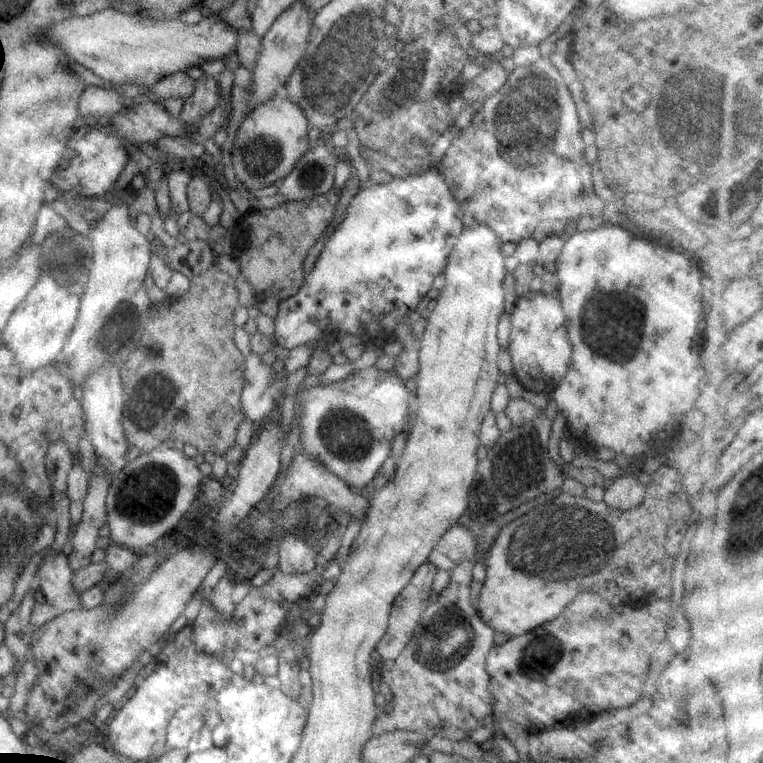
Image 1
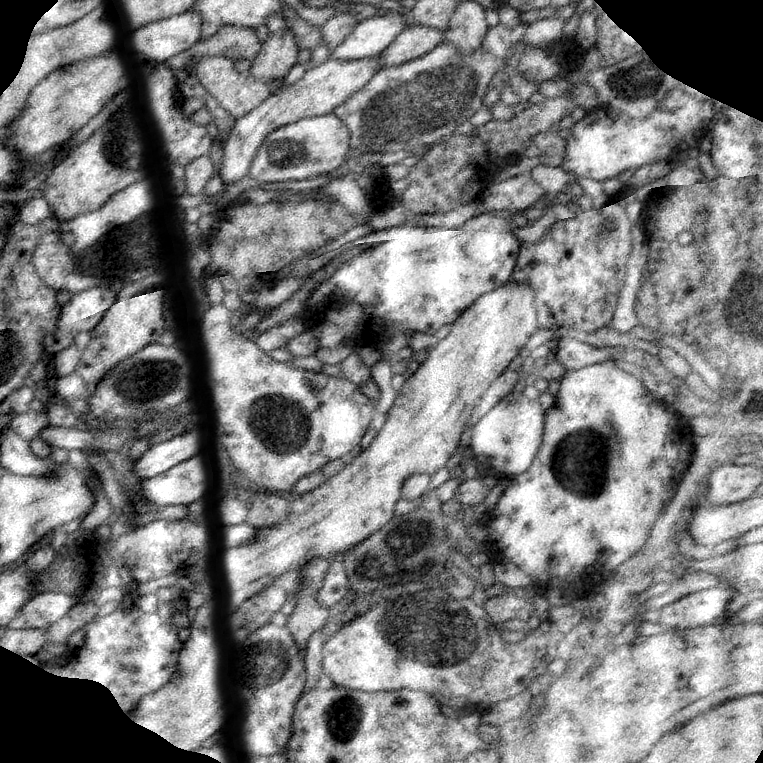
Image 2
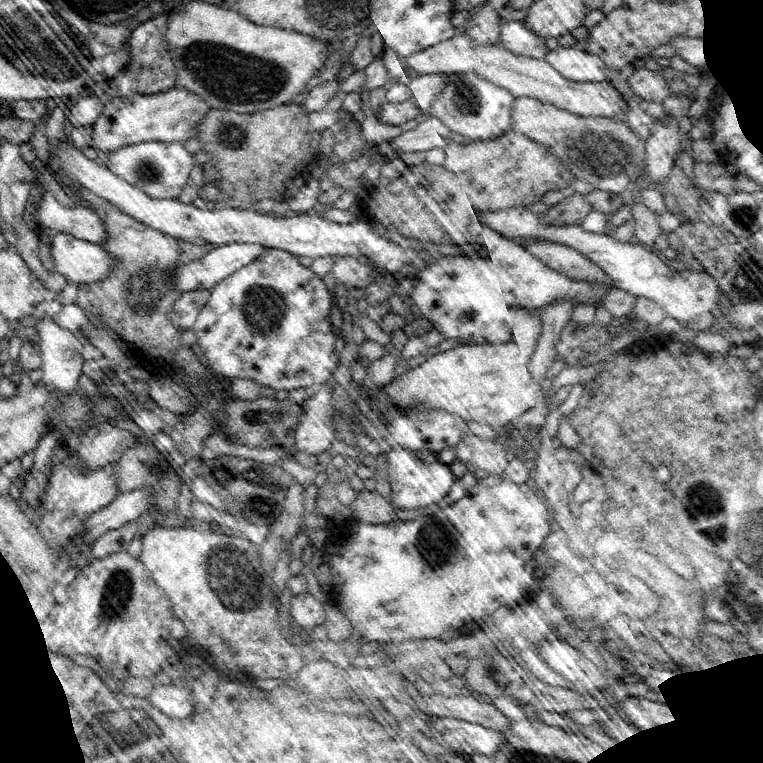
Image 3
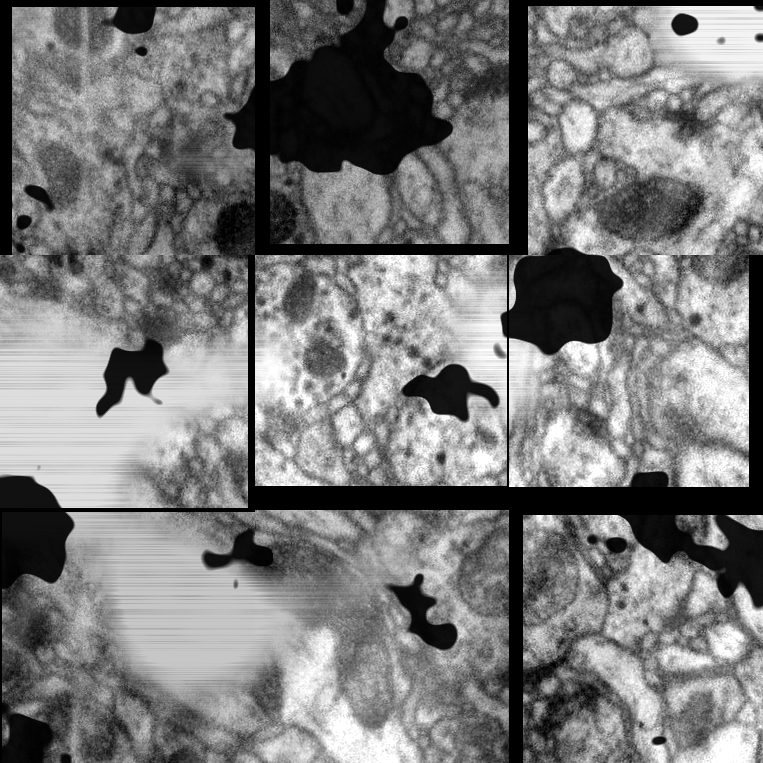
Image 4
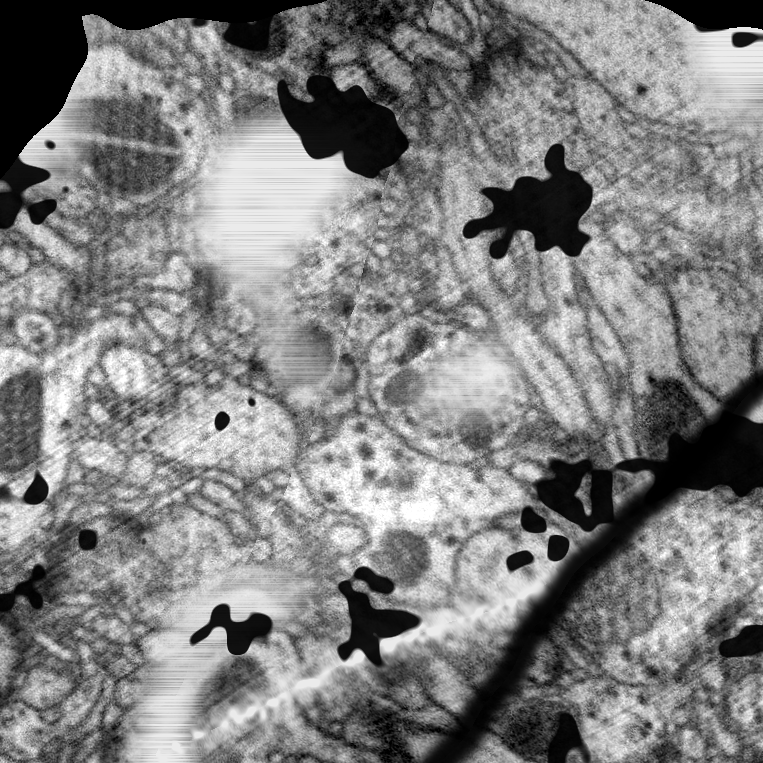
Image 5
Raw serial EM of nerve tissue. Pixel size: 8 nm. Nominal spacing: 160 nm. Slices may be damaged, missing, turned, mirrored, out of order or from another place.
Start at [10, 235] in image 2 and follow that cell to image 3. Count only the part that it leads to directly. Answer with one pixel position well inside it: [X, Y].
[150, 70]

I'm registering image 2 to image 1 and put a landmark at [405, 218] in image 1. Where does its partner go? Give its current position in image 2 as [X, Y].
[447, 266]

